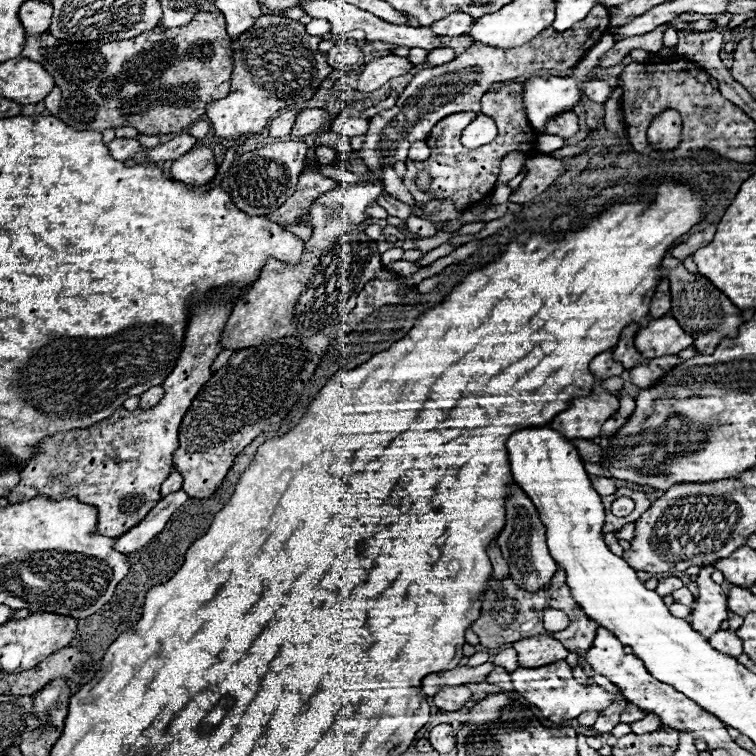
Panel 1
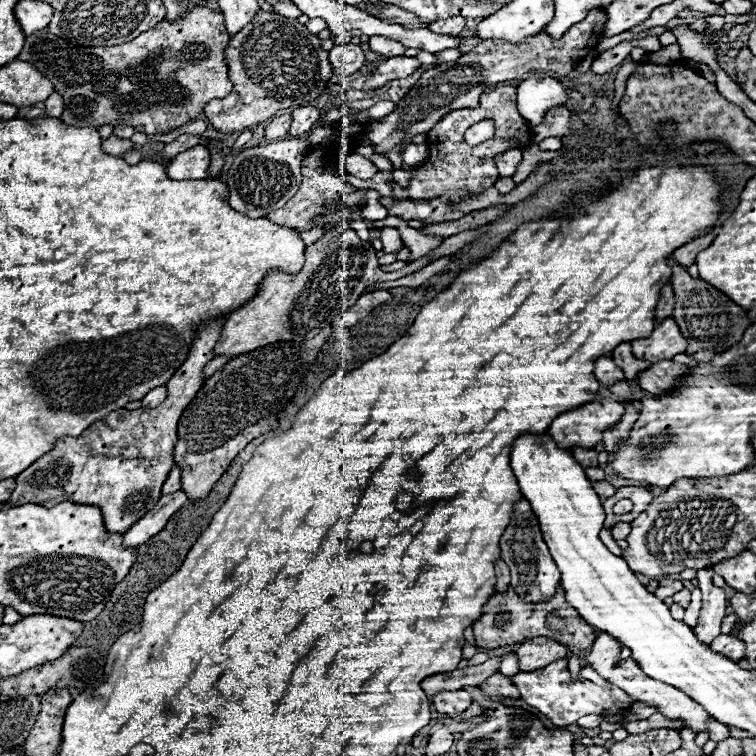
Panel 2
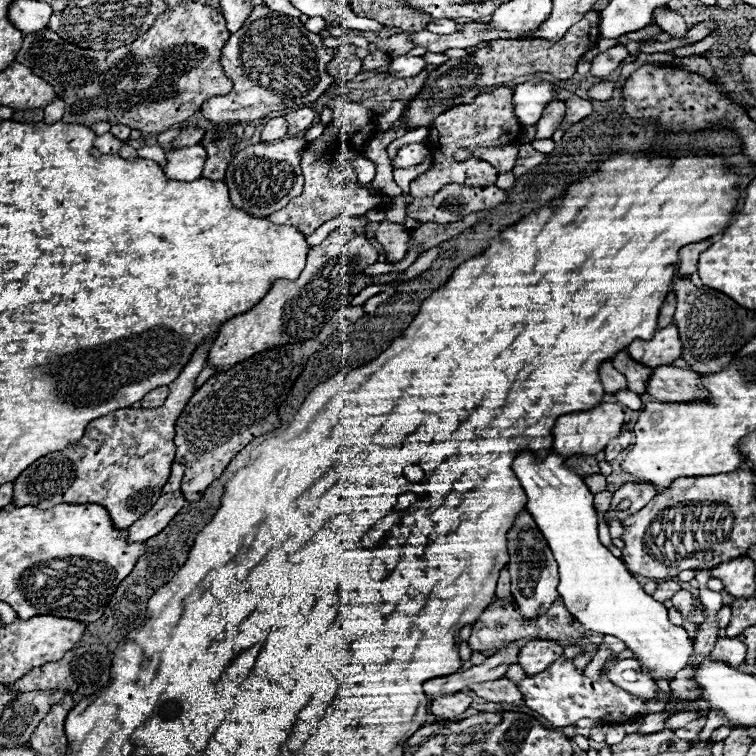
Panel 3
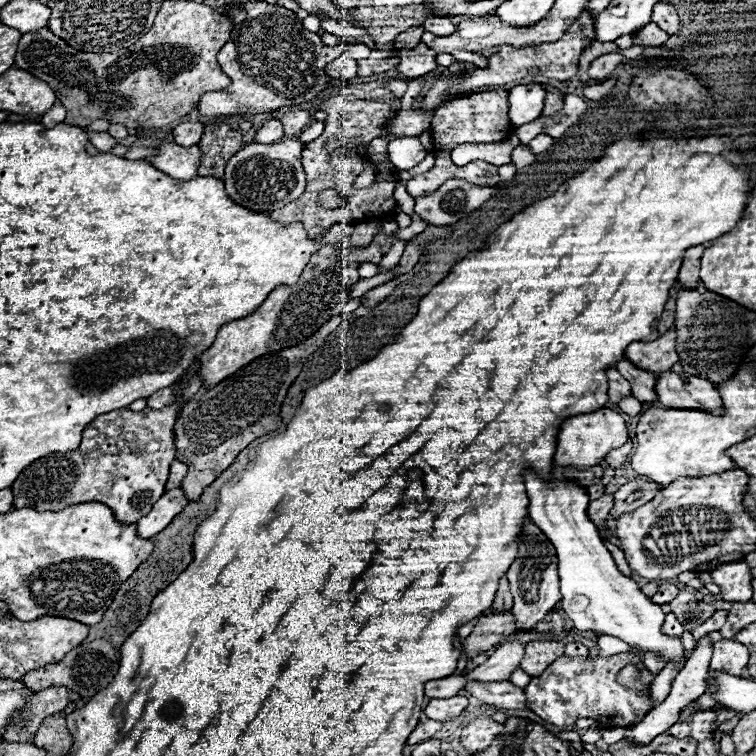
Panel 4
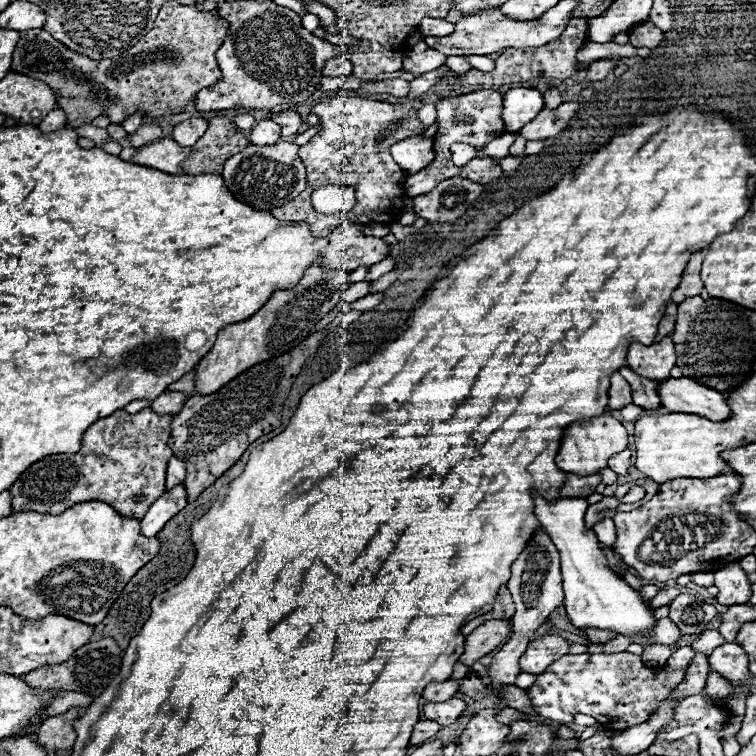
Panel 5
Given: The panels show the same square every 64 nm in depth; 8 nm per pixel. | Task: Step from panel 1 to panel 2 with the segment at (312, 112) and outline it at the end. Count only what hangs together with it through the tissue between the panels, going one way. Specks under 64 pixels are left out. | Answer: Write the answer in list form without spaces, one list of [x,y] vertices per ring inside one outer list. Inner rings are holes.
[[[312,106],[294,110],[292,112],[292,126],[290,126],[288,134],[294,138],[308,134],[314,128],[314,124],[320,124],[320,116],[322,116],[322,112],[318,108],[312,108]]]

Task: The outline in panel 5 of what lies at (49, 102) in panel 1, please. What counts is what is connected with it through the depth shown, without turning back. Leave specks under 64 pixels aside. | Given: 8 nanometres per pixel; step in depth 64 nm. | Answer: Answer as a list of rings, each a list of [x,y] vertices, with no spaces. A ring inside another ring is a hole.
[[[56,108],[56,110],[52,110],[46,118],[44,118],[44,122],[38,126],[44,134],[50,134],[50,132],[54,132],[54,130],[58,130],[58,128],[64,128],[64,124],[66,124],[66,120],[64,120],[64,112],[60,110],[60,108]]]

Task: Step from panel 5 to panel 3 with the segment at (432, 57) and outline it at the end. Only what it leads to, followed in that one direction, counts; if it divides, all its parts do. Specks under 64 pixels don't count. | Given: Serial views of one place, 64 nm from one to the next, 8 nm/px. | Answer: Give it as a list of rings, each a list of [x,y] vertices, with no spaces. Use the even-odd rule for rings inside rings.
[[[404,54],[404,56],[392,58],[392,64],[388,66],[386,74],[394,76],[394,78],[412,78],[412,76],[418,76],[426,66],[428,66],[428,62],[422,56]]]

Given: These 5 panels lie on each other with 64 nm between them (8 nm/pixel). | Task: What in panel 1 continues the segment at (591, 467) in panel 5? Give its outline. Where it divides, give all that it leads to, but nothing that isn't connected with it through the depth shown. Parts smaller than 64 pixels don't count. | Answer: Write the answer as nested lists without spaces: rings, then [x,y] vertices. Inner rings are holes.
[[[590,394],[588,398],[576,398],[574,402],[570,402],[568,410],[564,410],[562,414],[558,414],[556,418],[552,418],[552,422],[548,424],[548,428],[560,432],[564,438],[568,440],[594,440],[596,436],[600,436],[600,428],[602,424],[614,416],[614,412],[618,410],[618,398],[612,394]]]

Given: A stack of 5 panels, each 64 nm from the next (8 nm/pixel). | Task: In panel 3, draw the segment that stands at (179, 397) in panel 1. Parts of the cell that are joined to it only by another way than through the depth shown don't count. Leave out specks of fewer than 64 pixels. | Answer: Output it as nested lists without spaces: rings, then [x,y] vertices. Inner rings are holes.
[[[212,340],[198,346],[198,350],[192,354],[188,366],[180,372],[180,376],[170,384],[170,394],[160,408],[122,408],[114,410],[106,416],[100,416],[90,422],[86,428],[82,440],[66,450],[50,452],[42,458],[38,458],[34,464],[30,464],[16,480],[14,480],[14,506],[38,506],[40,510],[52,508],[56,504],[100,504],[110,510],[110,518],[118,530],[124,530],[132,526],[138,518],[142,518],[154,502],[160,498],[164,484],[170,476],[170,464],[174,462],[174,424],[180,416],[180,410],[184,410],[188,398],[194,394],[194,380],[204,368],[208,348],[212,346]]]

